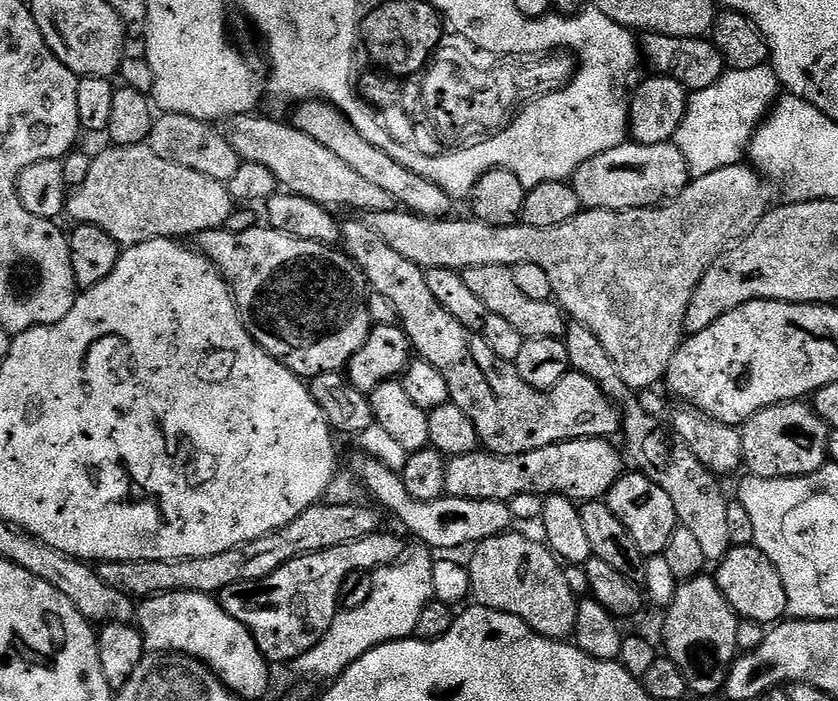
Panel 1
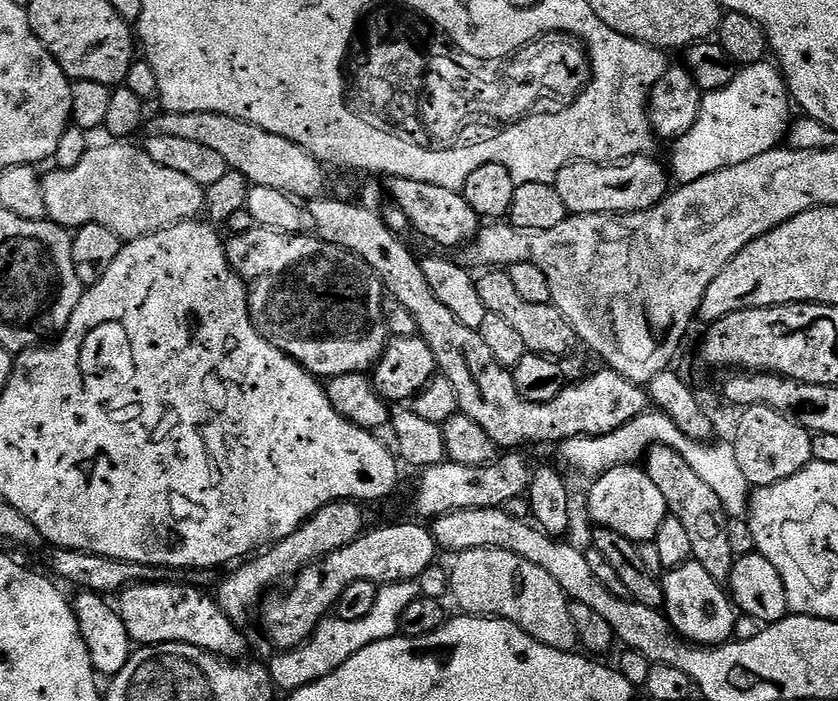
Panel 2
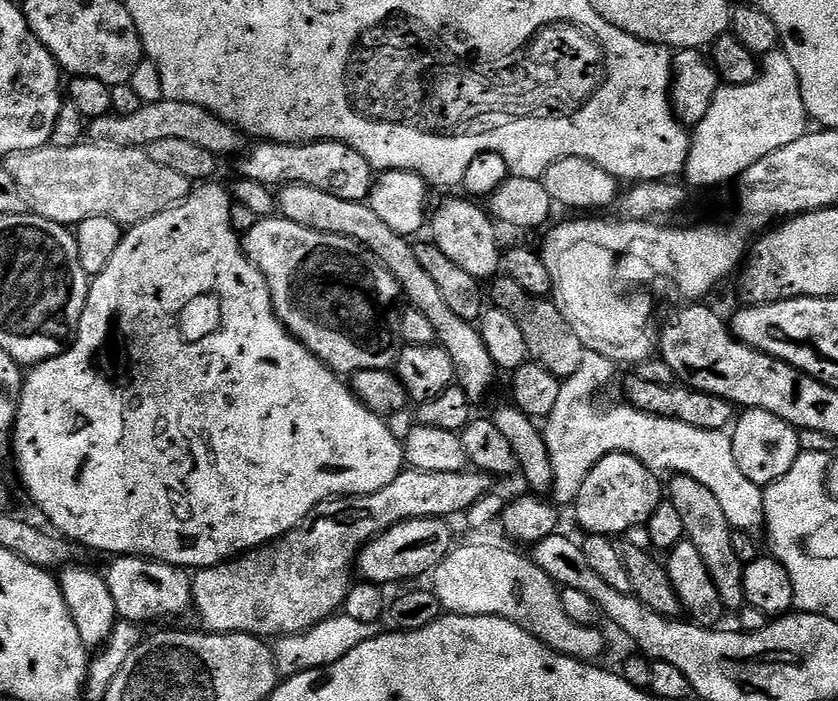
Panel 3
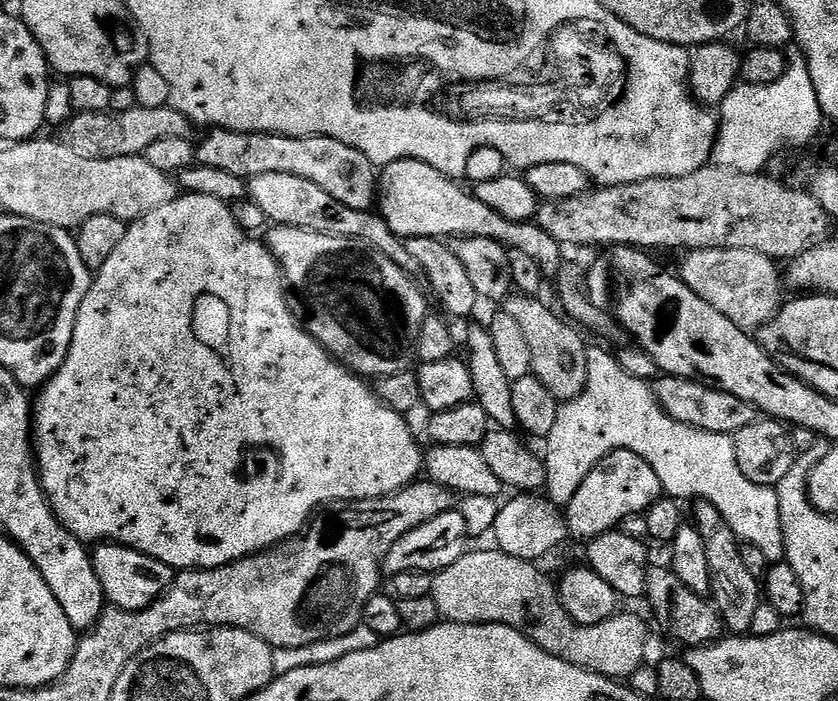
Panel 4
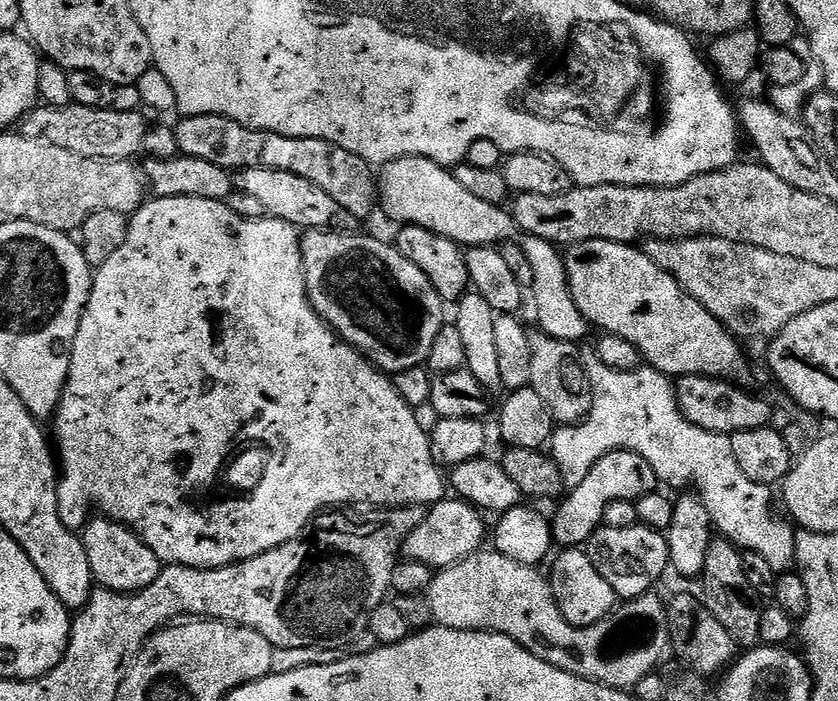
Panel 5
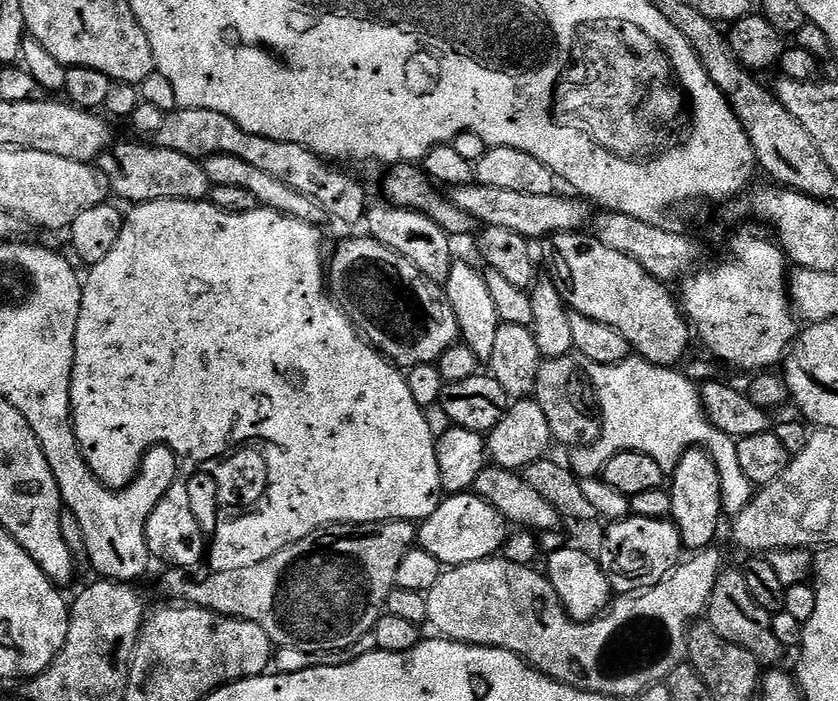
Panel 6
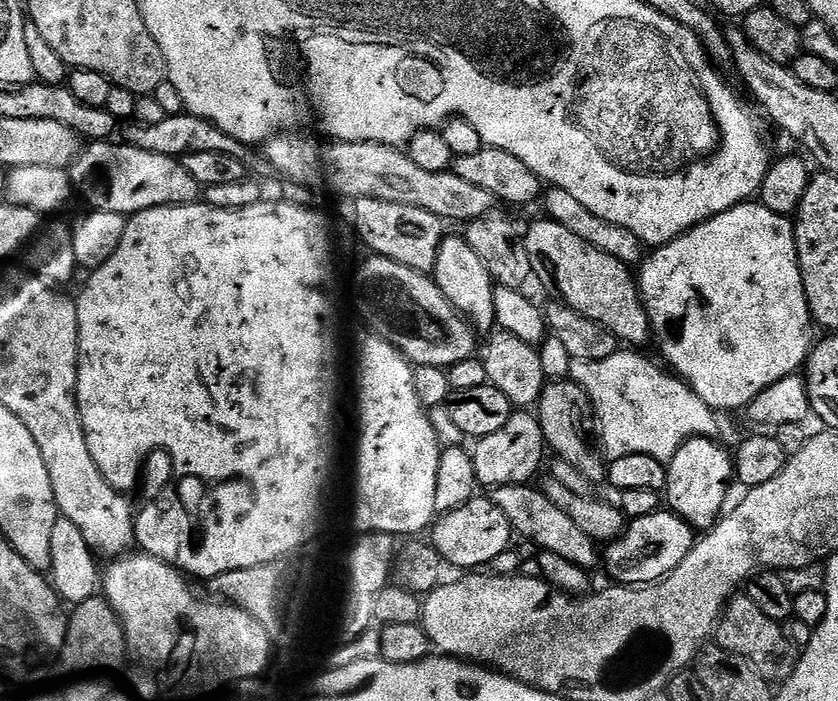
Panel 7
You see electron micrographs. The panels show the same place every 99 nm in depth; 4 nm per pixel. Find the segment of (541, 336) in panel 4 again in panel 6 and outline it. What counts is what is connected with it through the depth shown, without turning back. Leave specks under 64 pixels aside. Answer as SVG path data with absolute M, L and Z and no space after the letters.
M571 355L545 359L538 370L538 386L534 399L546 413L550 422L552 439L557 445L568 444L569 449L591 446L600 437L600 405L596 403L596 392L587 378L585 369L572 361Z

